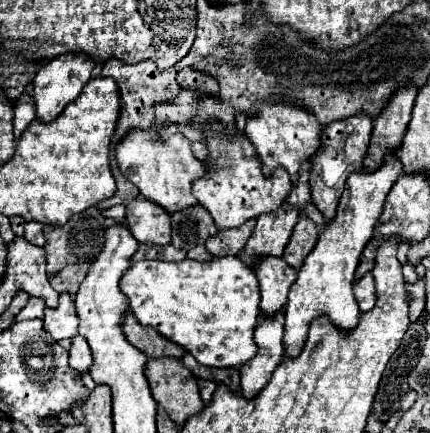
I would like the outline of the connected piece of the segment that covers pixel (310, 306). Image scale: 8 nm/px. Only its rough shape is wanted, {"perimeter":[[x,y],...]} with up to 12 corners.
{"perimeter":[[403,165],[349,175],[289,291],[285,357],[311,321],[359,323],[355,269]]}

